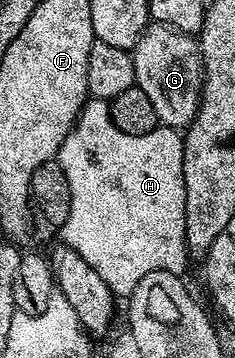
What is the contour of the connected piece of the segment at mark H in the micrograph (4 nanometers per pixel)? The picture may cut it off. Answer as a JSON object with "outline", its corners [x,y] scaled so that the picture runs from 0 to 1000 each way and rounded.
{"outline":[[[379,277],[362,288],[323,349],[298,363],[289,383],[255,411],[251,453],[264,475],[281,475],[281,508],[298,508],[298,609],[281,609],[264,640],[268,679],[328,704],[421,771],[460,791],[481,827],[540,832],[557,827],[570,799],[621,777],[655,754],[706,754],[753,765],[783,765],[809,737],[809,718],[791,670],[791,514],[779,506],[779,377],[745,358],[672,352],[638,363],[638,374],[536,374],[502,363],[477,338],[477,304],[455,279]]]}

